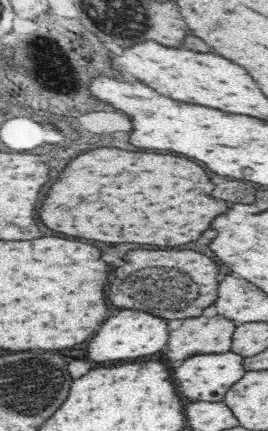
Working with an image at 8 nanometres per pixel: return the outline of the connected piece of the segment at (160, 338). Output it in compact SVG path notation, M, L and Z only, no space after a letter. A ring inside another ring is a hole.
M121 310L117 316L111 316L101 326L97 336L89 342L87 346L89 358L95 362L113 362L113 360L129 360L129 358L143 358L157 354L159 350L163 350L169 336L165 320L139 310ZM133 350L145 350L145 352L133 352Z

